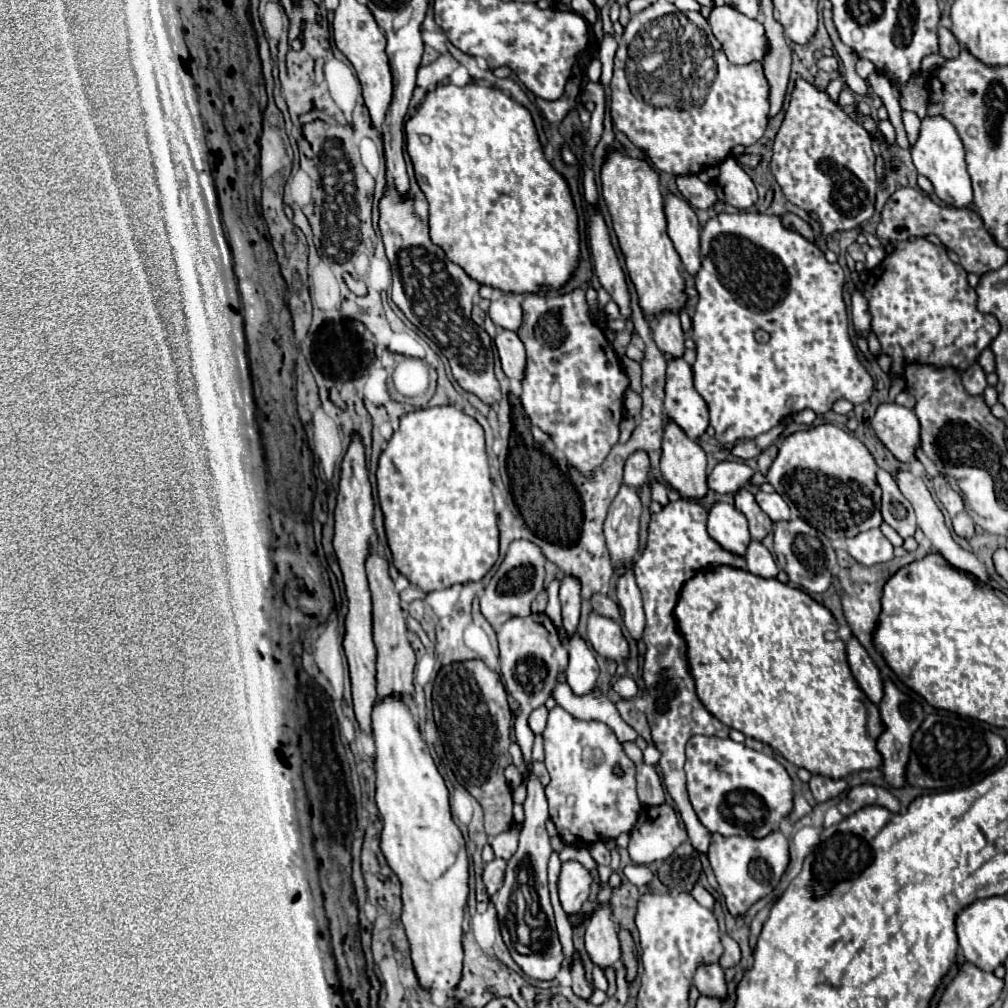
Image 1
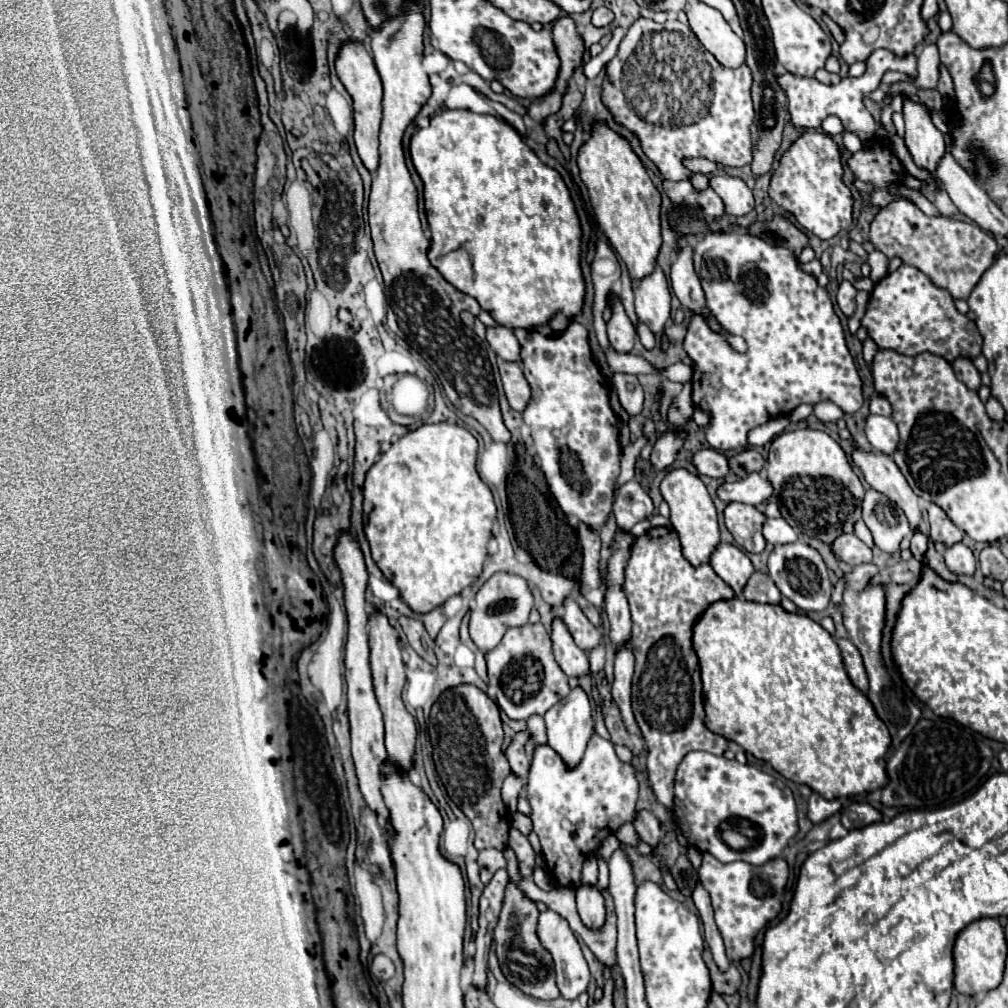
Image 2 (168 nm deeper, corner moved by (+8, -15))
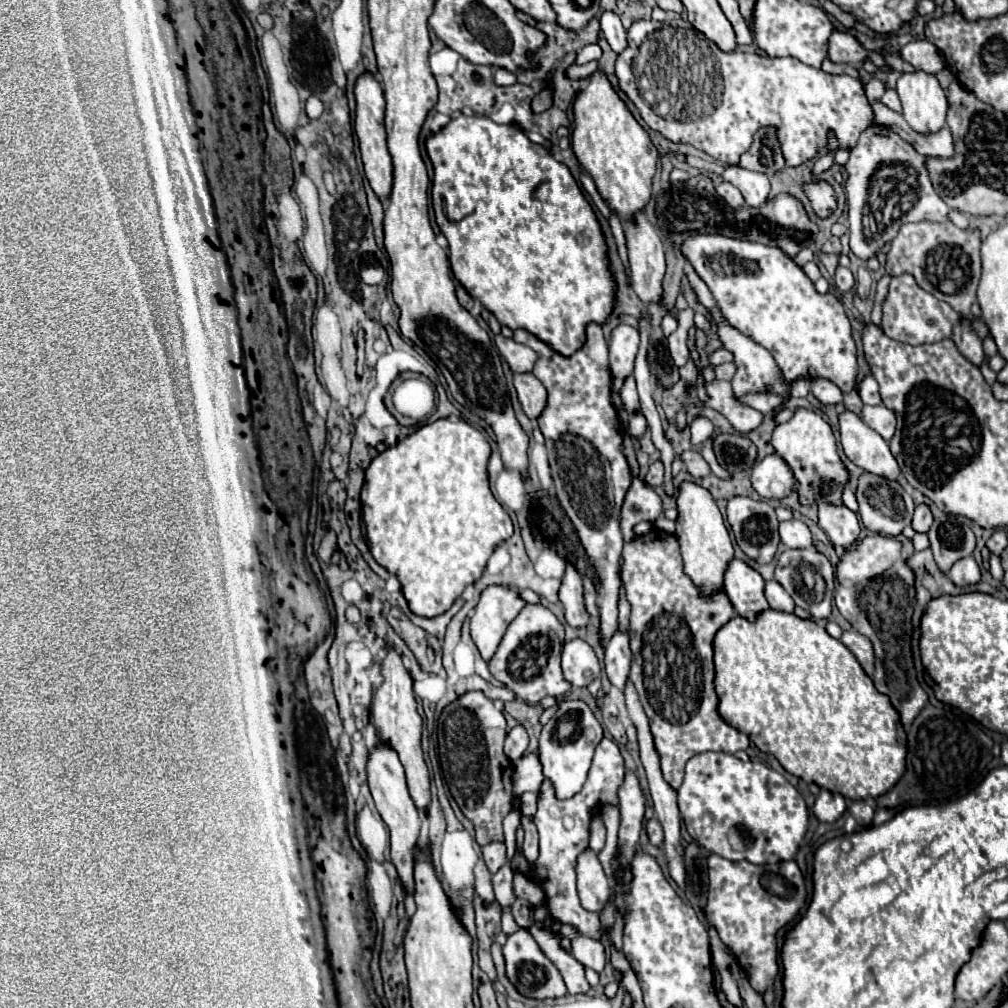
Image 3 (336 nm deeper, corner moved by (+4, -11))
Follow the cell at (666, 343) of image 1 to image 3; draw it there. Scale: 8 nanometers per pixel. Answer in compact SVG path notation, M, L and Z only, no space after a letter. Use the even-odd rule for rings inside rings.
M645 212L635 216L635 224L625 222L625 236L627 236L627 250L629 250L629 264L631 264L631 284L639 300L649 304L661 304L663 302L663 276L665 276L665 250L663 242L657 234L657 230L647 220Z

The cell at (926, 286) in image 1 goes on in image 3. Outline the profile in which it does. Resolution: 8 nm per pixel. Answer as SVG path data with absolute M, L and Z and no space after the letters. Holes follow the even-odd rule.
M901 274L901 276L893 276L891 284L889 284L889 294L883 302L883 324L881 330L885 332L885 336L889 336L891 340L903 342L903 344L911 344L911 346L919 346L919 344L933 344L933 342L941 342L945 338L953 336L953 328L957 324L969 322L969 326L977 332L977 336L981 340L985 340L989 336L989 330L985 326L985 322L973 314L963 316L959 312L955 312L947 302L937 300L933 294L925 292L911 274Z

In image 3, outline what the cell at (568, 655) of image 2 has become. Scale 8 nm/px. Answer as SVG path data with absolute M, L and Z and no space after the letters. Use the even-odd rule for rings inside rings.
M569 640L563 646L563 676L573 686L589 686L599 676L599 660L593 648L581 640Z

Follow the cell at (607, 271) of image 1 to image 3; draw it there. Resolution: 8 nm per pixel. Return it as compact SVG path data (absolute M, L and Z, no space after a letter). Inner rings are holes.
M617 324L611 332L609 362L613 374L613 388L619 392L625 376L633 374L633 360L639 350L639 330L629 324Z

